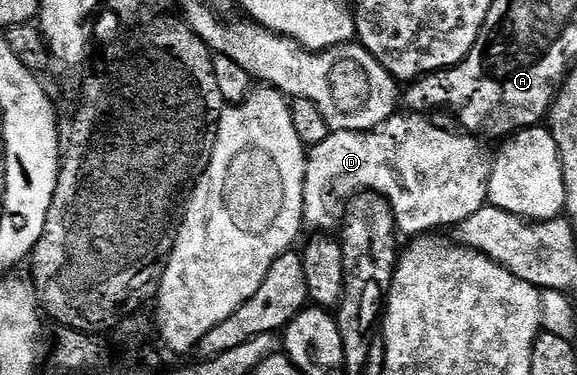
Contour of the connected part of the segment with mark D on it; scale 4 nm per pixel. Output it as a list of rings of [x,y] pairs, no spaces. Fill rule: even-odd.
[[[395,114],[383,124],[366,132],[331,131],[324,142],[313,145],[306,158],[306,177],[302,194],[302,218],[314,230],[334,230],[344,216],[344,202],[362,193],[383,196],[394,212],[399,233],[414,238],[433,230],[446,230],[449,224],[459,226],[470,215],[488,204],[486,191],[490,179],[491,153],[473,134],[457,136],[446,128],[437,128],[422,114]]]

